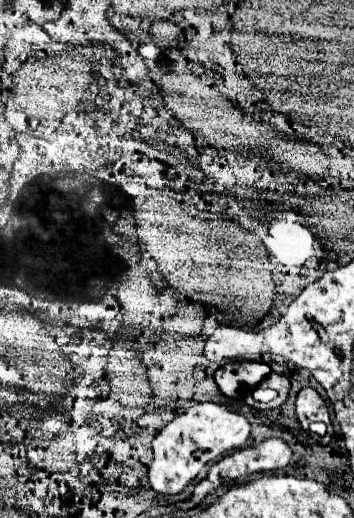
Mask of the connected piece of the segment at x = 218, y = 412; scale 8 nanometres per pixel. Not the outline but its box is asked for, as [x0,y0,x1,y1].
[149,403,249,495]

